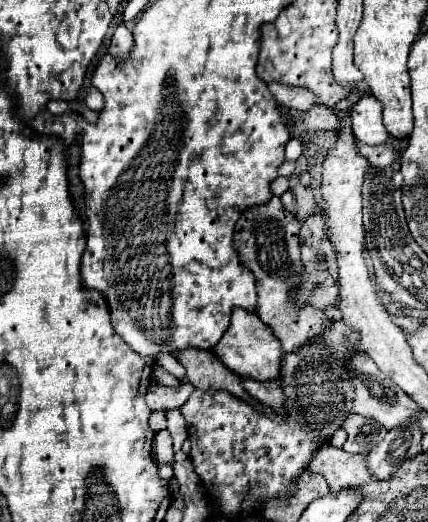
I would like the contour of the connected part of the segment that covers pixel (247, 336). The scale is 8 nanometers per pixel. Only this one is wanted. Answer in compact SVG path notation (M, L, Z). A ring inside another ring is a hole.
M234 308L232 322L222 340L216 344L214 354L238 376L242 378L254 378L258 382L270 382L280 380L280 362L284 356L284 350L280 346L280 340L272 334L272 330L252 312L246 312L242 308Z

